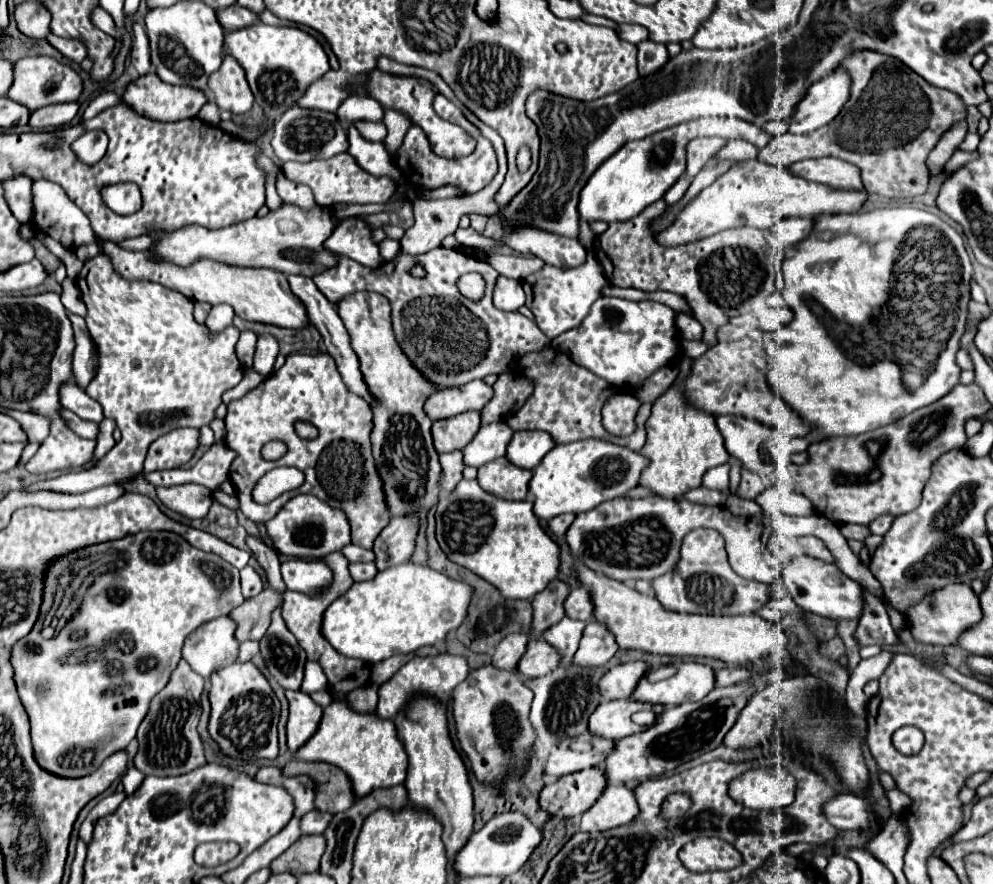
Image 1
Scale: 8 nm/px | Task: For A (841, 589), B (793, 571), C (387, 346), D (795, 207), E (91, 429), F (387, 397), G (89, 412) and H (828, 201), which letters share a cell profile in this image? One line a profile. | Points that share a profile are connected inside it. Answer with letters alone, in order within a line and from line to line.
A B
C F
D H
E
G

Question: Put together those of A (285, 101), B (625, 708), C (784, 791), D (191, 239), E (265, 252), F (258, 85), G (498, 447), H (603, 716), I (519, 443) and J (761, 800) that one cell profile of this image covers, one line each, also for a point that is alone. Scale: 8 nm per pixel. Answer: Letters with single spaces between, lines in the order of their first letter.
A F
B H
C J
D E
G
I

